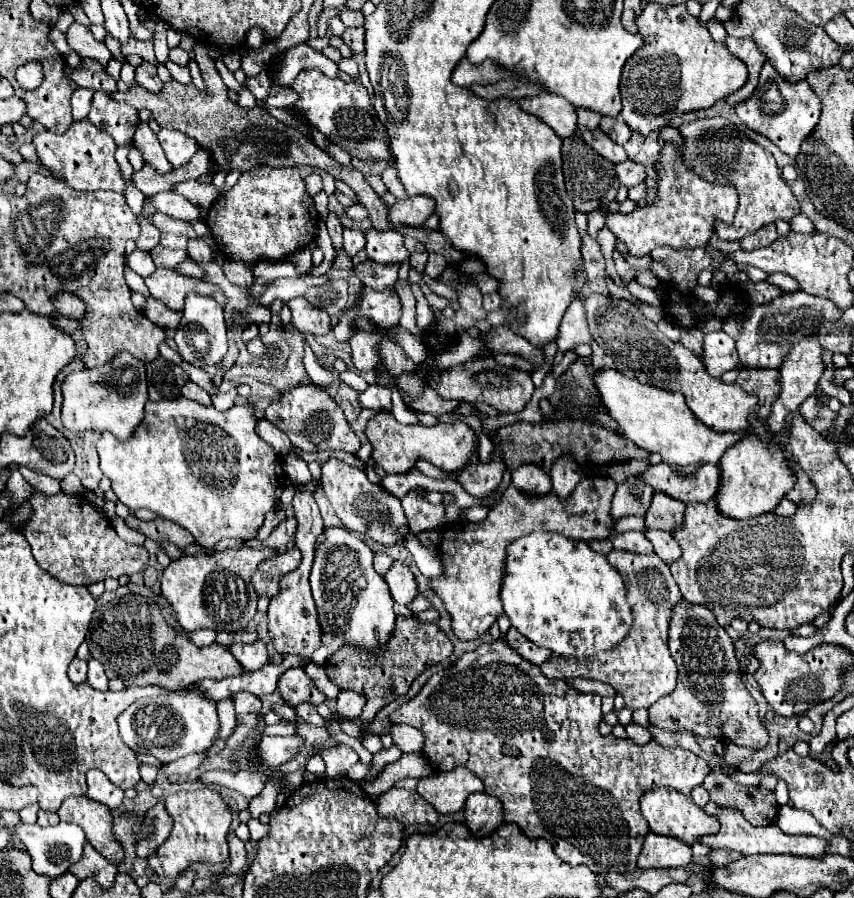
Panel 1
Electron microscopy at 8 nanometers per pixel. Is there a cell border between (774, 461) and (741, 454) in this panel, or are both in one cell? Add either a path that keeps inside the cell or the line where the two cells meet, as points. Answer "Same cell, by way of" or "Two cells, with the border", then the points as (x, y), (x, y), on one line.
Same cell, by way of (758, 455)

